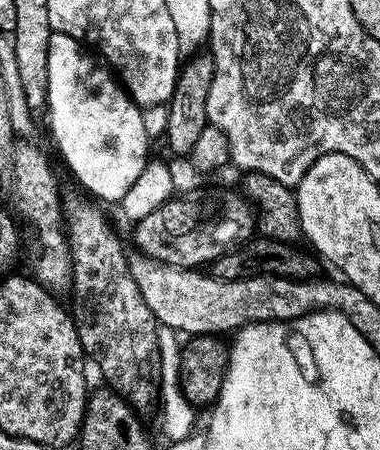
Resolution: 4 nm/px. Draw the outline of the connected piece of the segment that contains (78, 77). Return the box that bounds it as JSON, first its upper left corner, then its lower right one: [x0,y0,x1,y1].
[45,32,150,203]

